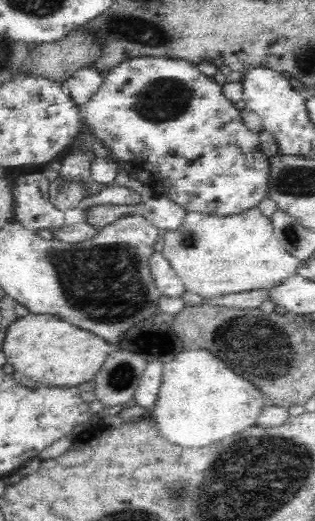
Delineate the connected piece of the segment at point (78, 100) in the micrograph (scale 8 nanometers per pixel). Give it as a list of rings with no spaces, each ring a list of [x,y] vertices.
[[[83,66],[73,74],[73,78],[69,78],[65,82],[65,88],[71,94],[71,100],[77,106],[83,106],[97,94],[97,90],[103,86],[103,82],[105,82],[105,78],[95,66]]]

